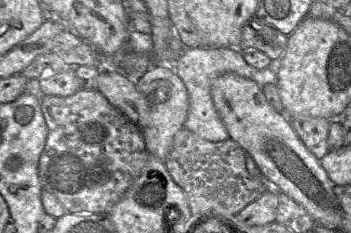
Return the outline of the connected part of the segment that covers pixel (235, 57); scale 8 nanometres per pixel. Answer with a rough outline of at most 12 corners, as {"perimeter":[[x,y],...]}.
{"perimeter":[[188,48],[174,63],[186,87],[184,128],[211,142],[229,139],[211,82],[235,73],[260,87],[277,83],[238,48]]}

